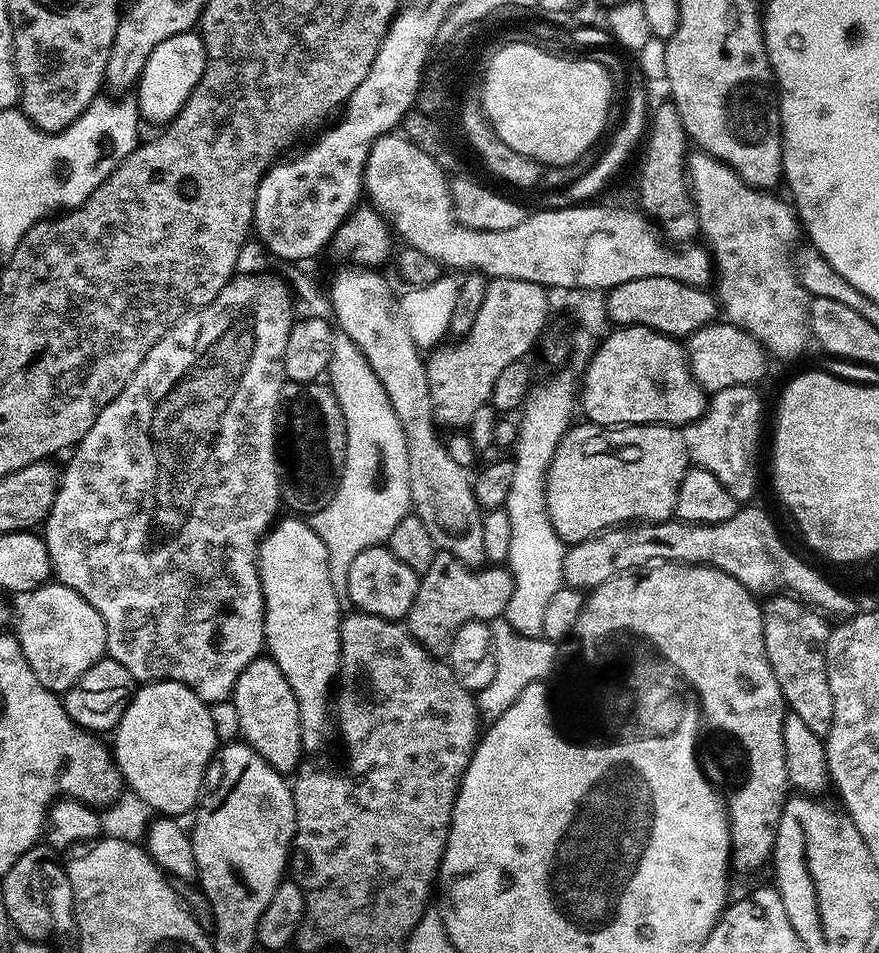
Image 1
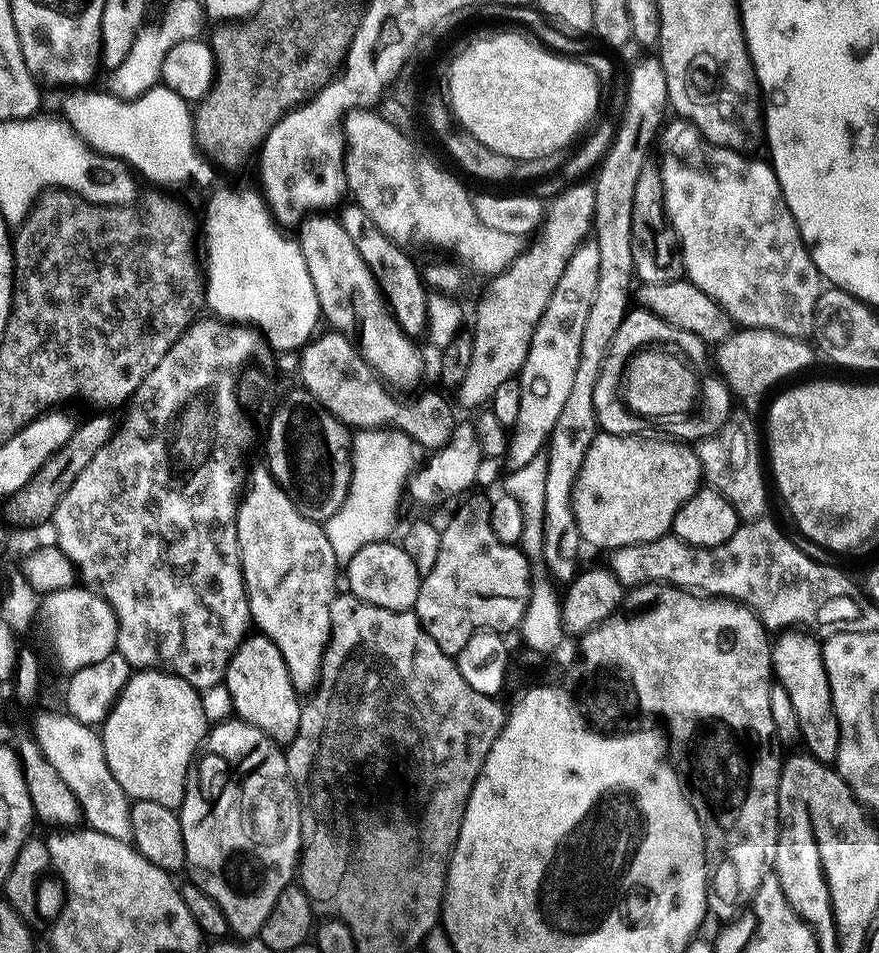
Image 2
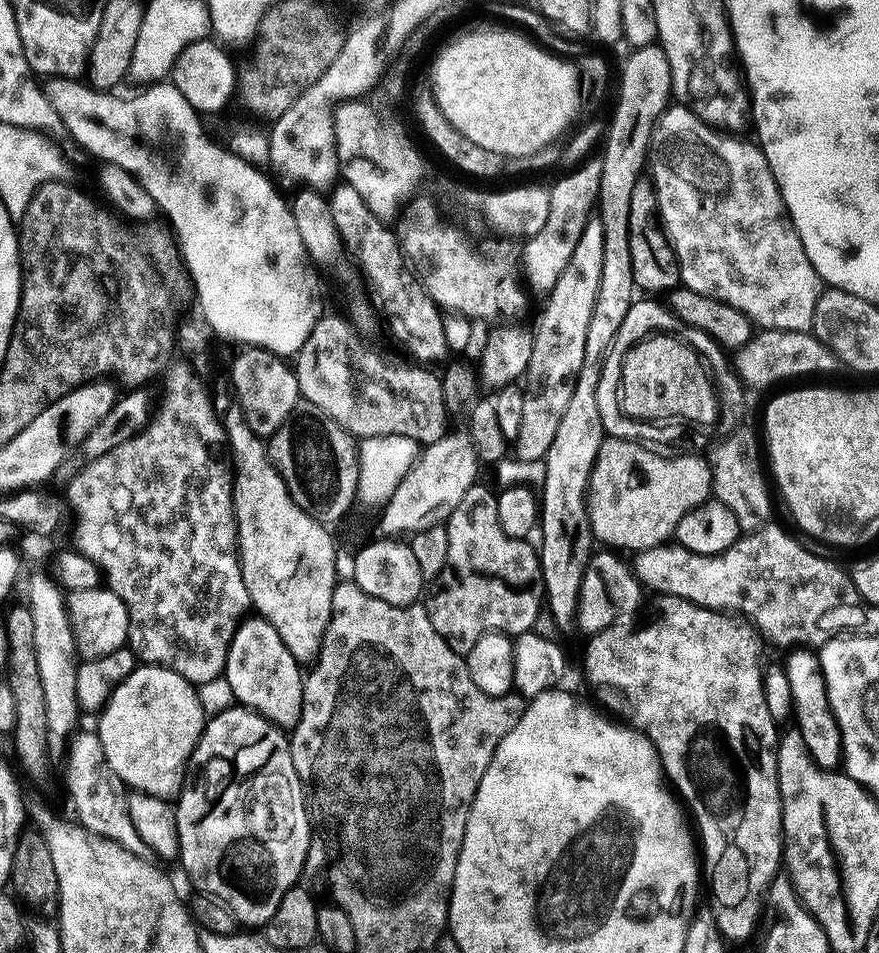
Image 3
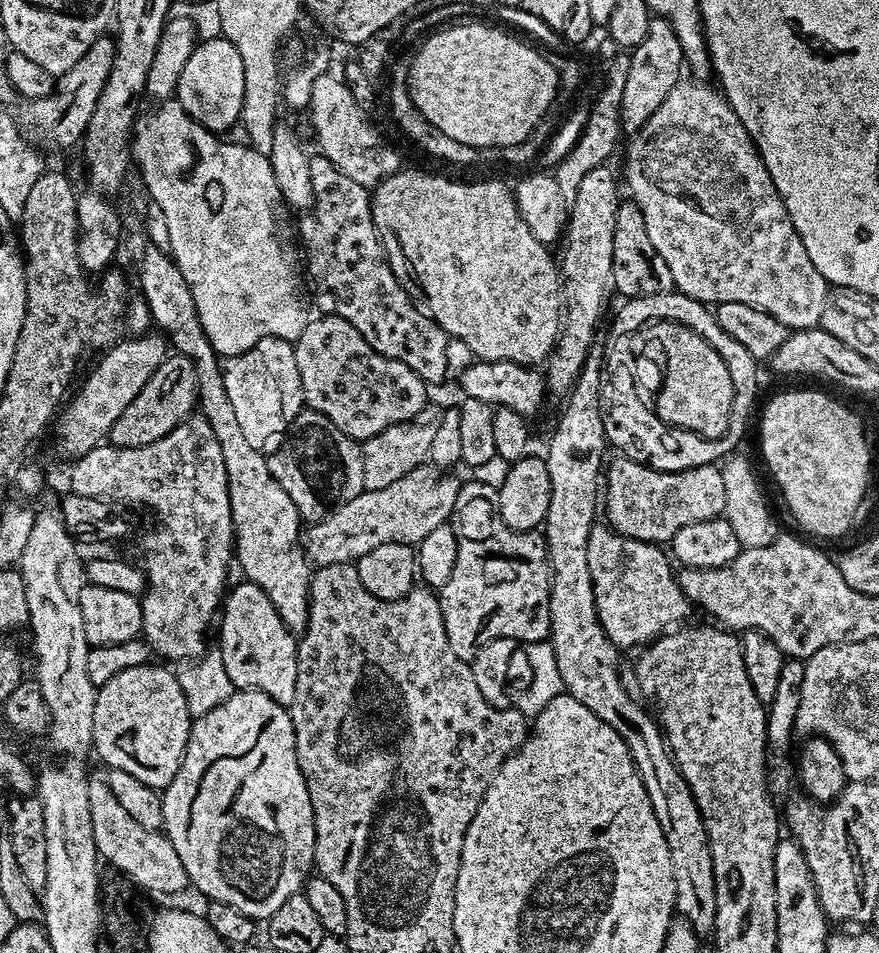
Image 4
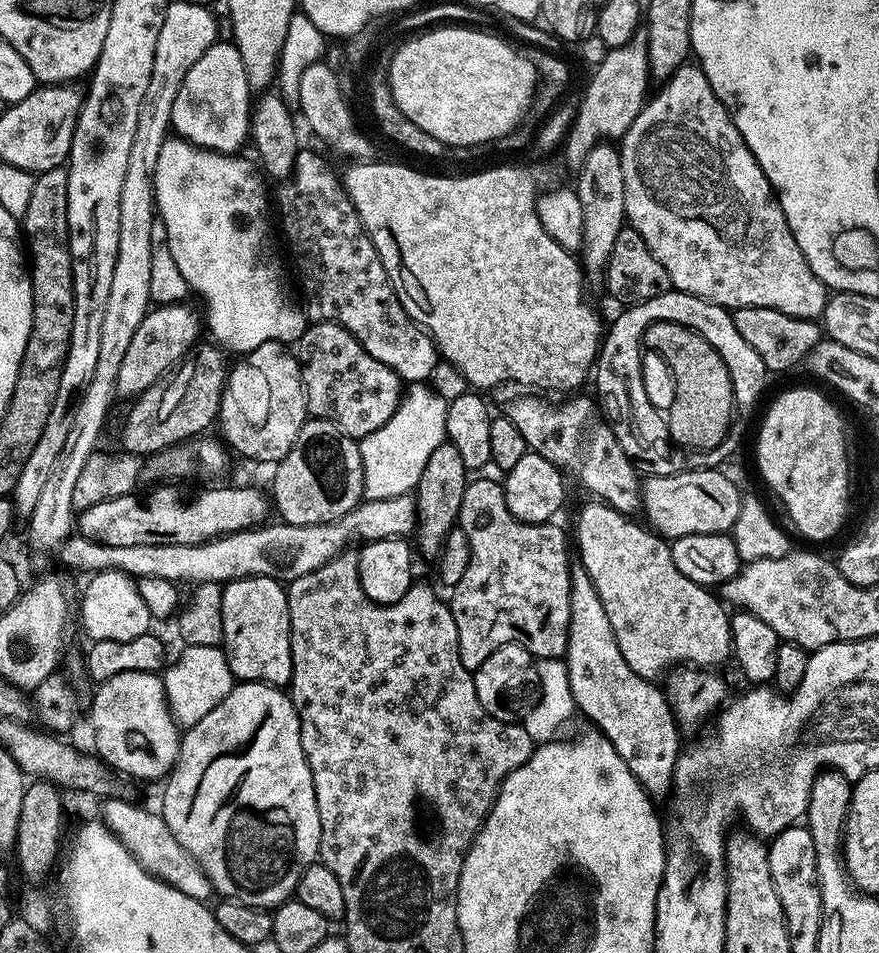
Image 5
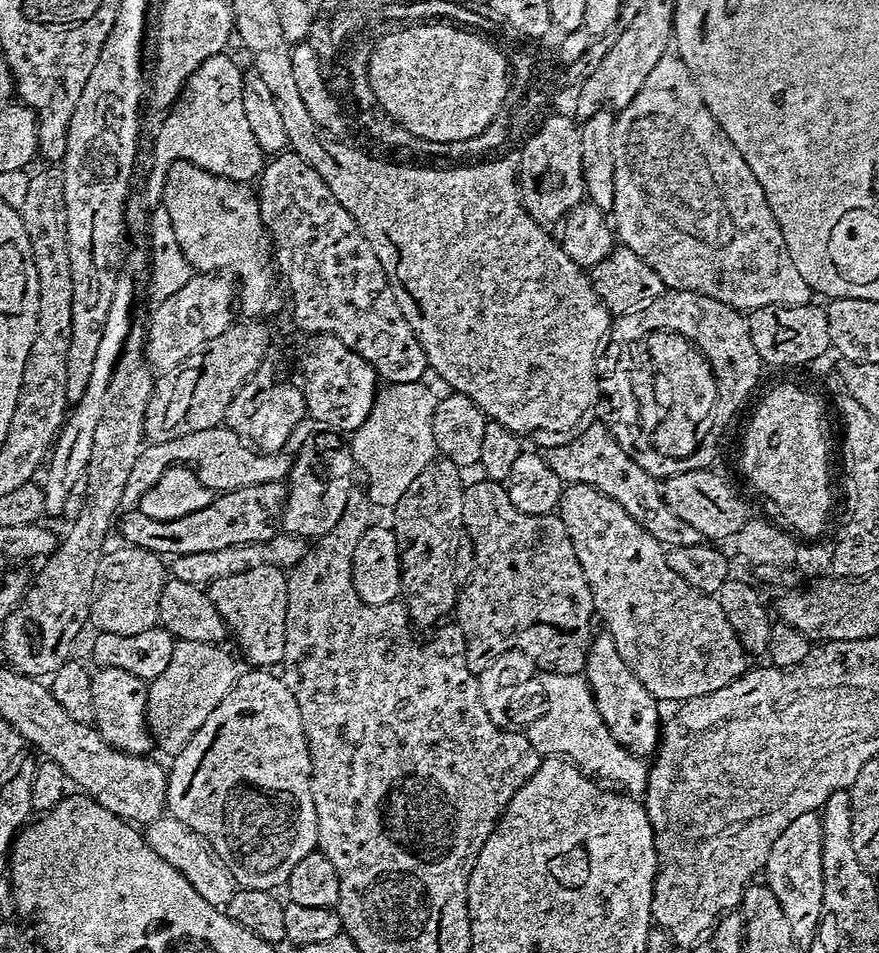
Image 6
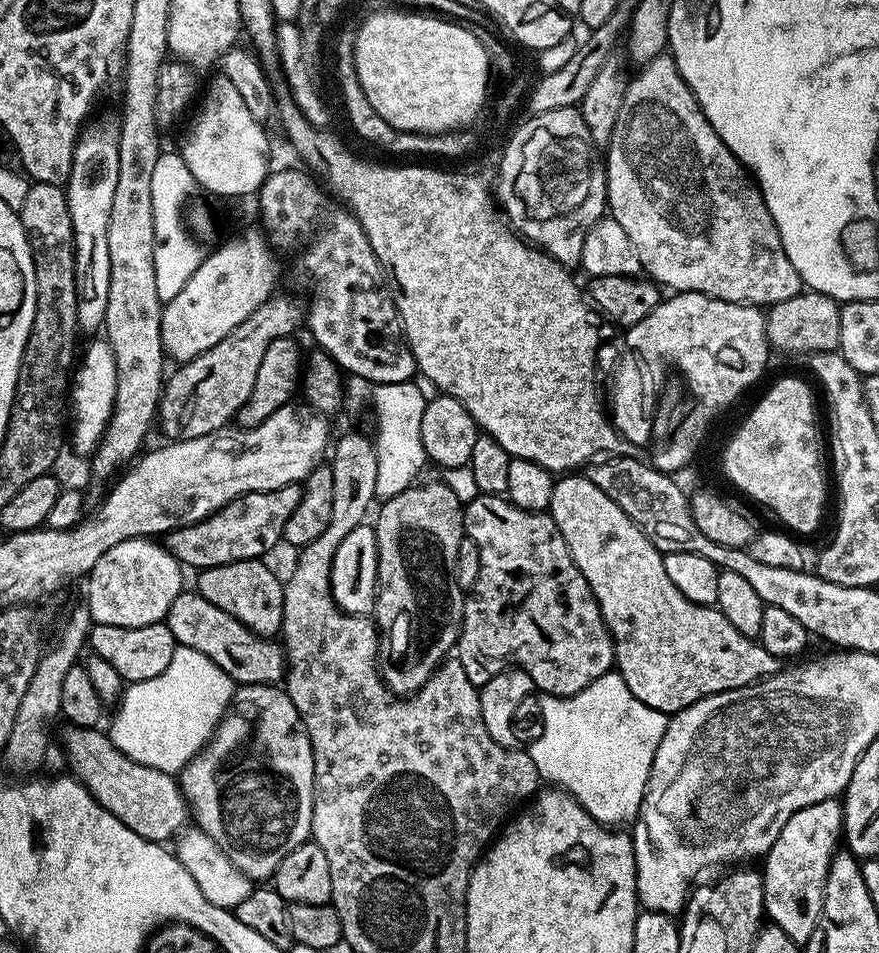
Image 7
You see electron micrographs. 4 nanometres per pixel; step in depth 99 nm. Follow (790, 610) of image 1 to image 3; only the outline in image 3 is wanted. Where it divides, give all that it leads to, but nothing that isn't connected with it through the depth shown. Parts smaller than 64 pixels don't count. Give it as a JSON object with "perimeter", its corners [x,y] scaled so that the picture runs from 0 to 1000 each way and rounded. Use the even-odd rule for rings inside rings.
{"perimeter":[[[912,678],[898,683],[895,688],[896,694],[891,694],[890,700],[899,716],[904,763],[910,765],[912,779],[917,779],[917,787],[928,805],[936,808],[954,807],[960,796],[960,780],[956,763],[942,741],[942,730],[937,727],[937,708],[933,703],[932,687],[925,681]]]}

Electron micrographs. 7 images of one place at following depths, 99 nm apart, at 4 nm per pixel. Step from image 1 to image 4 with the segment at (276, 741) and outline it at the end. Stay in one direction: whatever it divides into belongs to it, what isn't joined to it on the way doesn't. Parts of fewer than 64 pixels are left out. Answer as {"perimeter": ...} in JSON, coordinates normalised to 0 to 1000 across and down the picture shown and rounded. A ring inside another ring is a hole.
{"perimeter":[[[274,611],[253,631],[248,663],[249,659],[248,683],[257,707],[262,707],[265,723],[297,726],[312,732],[312,737],[330,741],[339,724],[339,672],[321,653],[312,632],[303,627],[292,613]]]}

